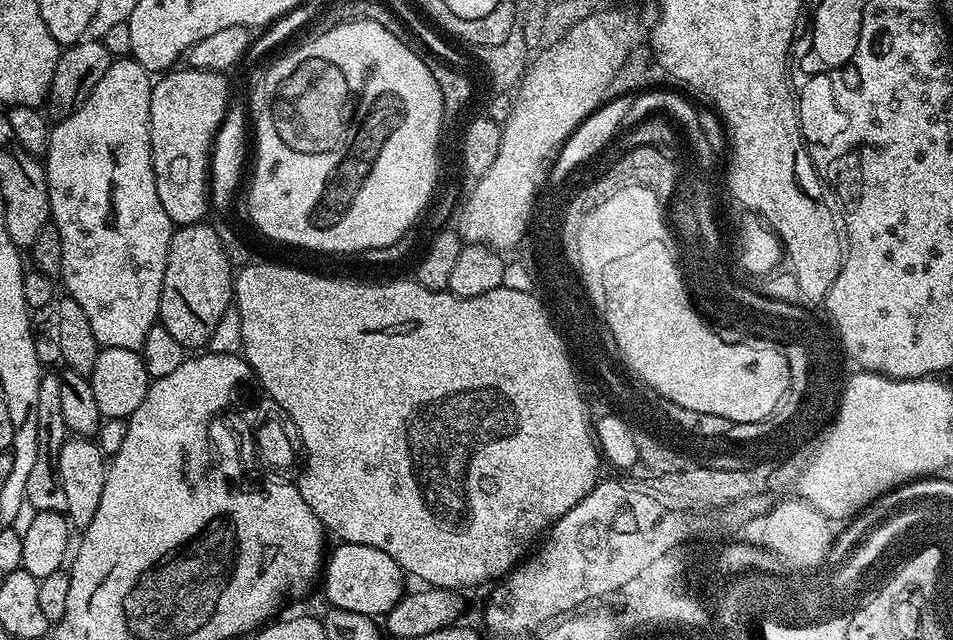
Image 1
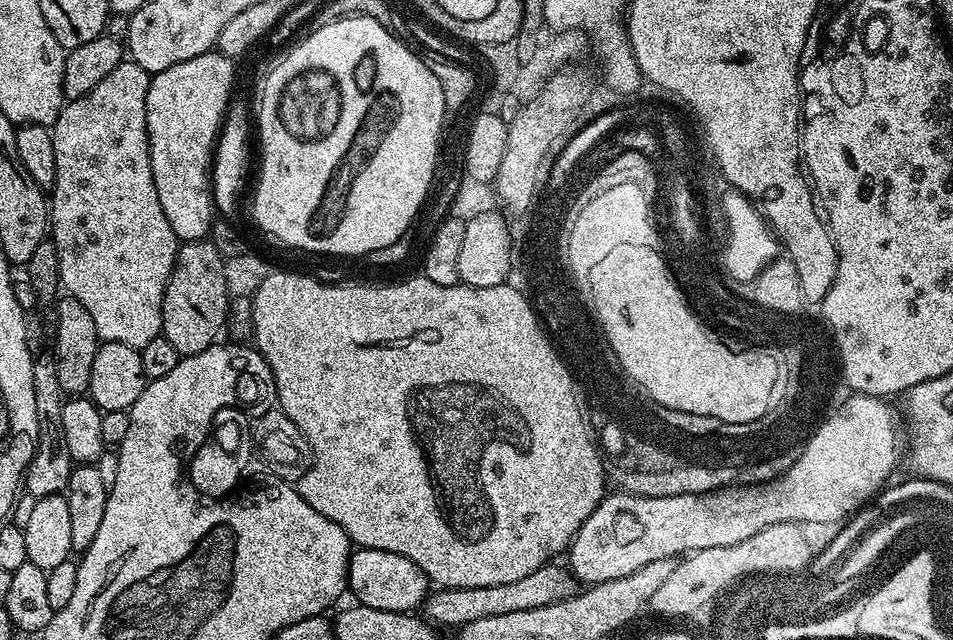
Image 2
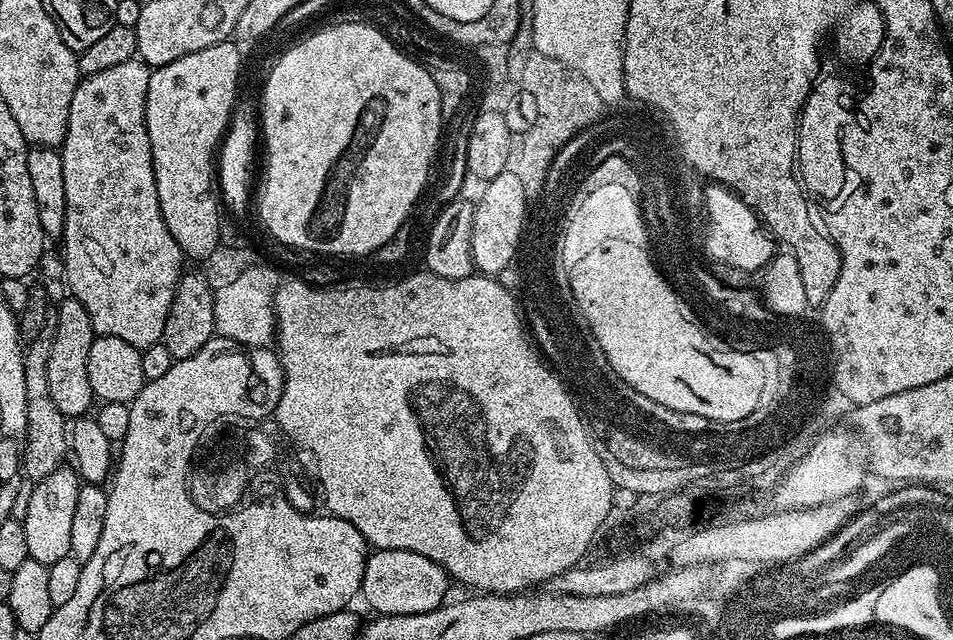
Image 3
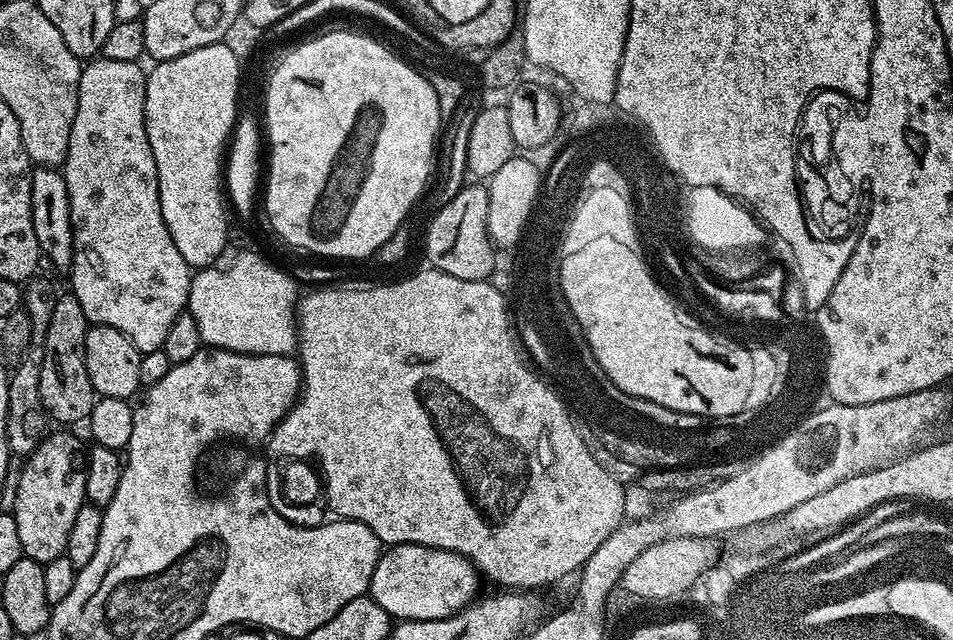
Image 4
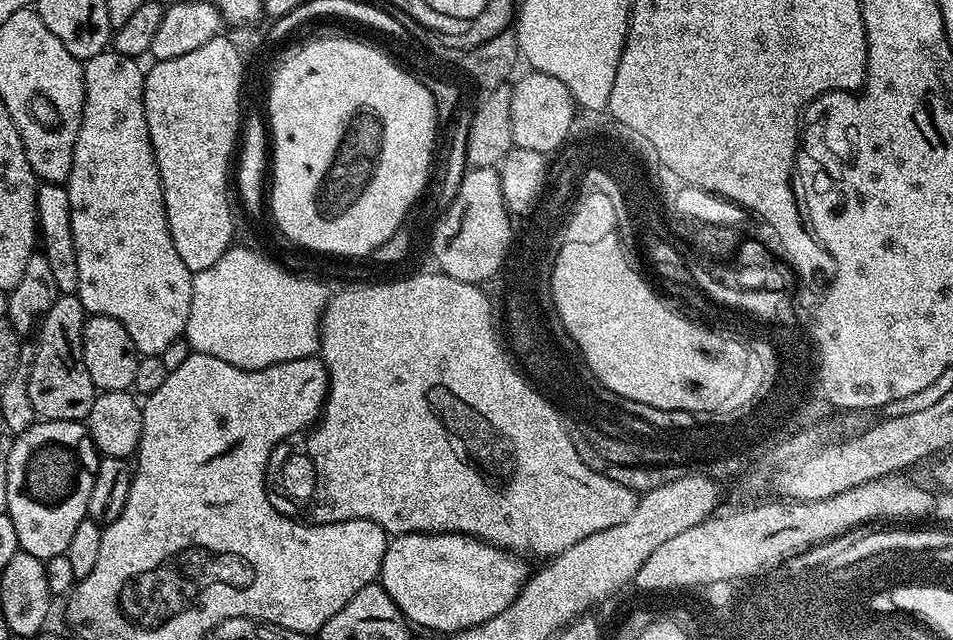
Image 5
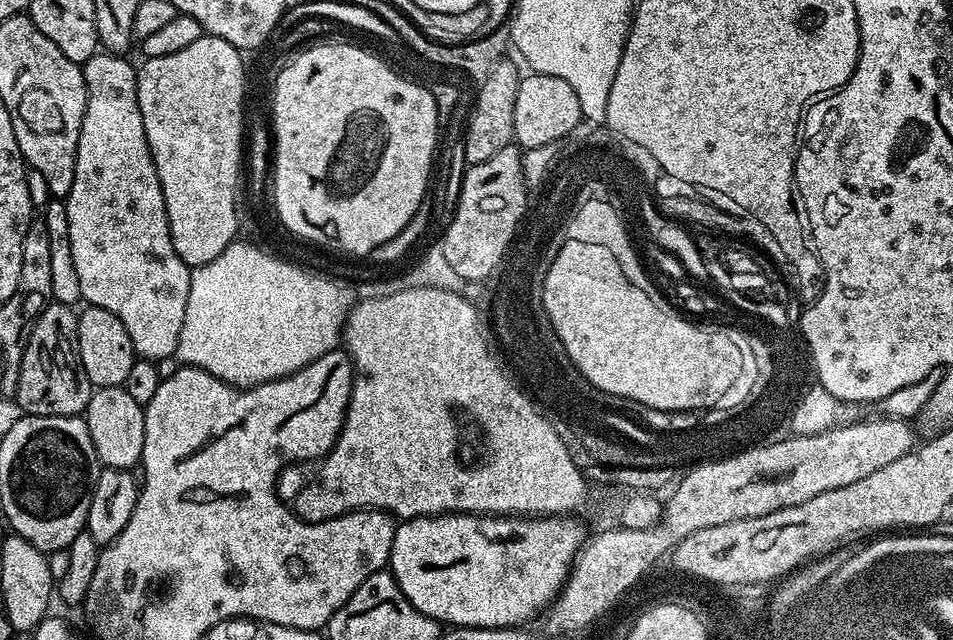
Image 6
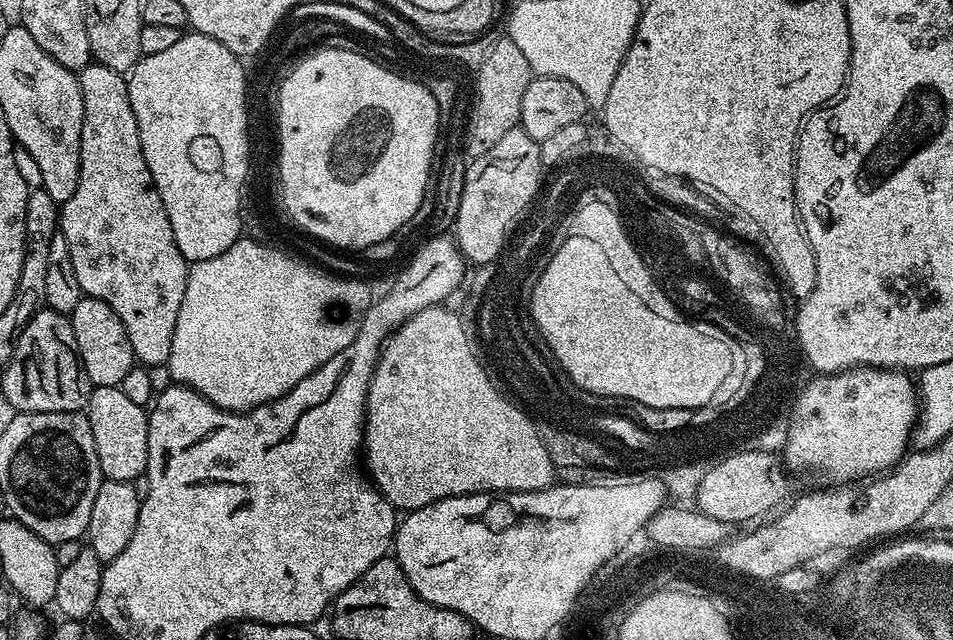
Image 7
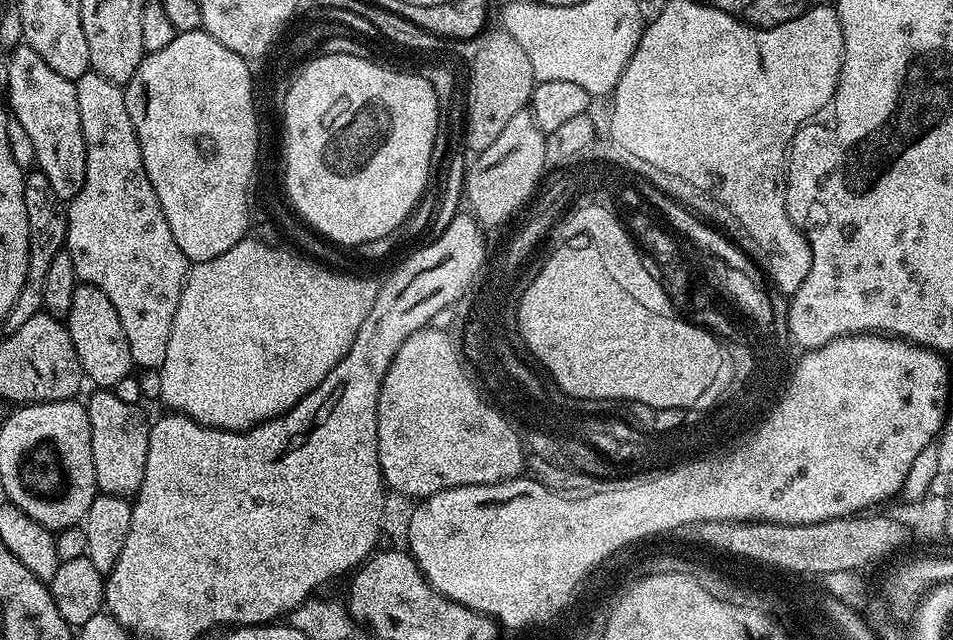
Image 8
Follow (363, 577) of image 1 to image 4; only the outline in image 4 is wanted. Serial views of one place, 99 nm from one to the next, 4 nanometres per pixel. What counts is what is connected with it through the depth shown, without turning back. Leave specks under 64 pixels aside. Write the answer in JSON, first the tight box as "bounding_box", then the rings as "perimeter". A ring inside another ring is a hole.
{"bounding_box":[370,544,477,621],"perimeter":[[[397,544],[389,547],[374,566],[370,595],[397,621],[441,620],[477,599],[476,580],[476,567],[465,556],[421,544]]]}

